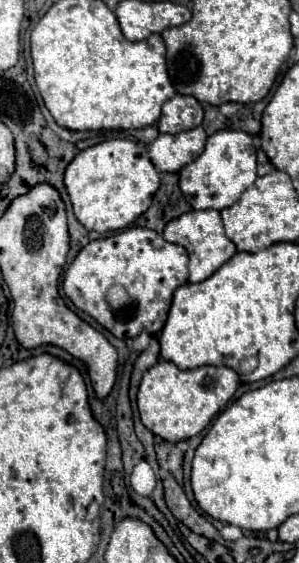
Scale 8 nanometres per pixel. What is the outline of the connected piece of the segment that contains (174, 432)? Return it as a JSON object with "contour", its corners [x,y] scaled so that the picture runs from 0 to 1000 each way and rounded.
{"contour":[[[535,638],[508,655],[475,670],[462,691],[462,730],[475,751],[528,776],[569,787],[622,783],[662,773],[709,741],[776,709],[803,684],[803,670],[769,652],[656,652],[656,655],[595,655],[582,645]]]}

